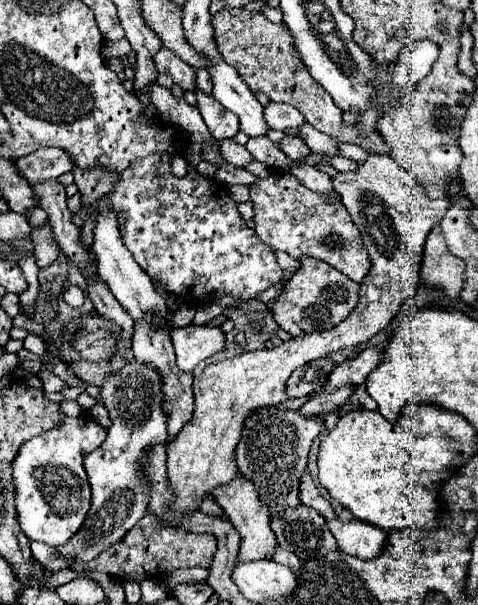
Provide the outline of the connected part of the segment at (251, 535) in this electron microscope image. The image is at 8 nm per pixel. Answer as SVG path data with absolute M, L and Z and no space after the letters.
M237 475L231 483L219 485L211 495L213 495L215 503L223 509L223 513L229 517L229 521L233 523L233 527L241 535L239 559L243 559L243 561L269 559L269 555L273 553L273 549L277 545L277 539L275 539L271 527L269 527L267 505L263 501L259 501L259 493L255 491L255 485L251 481L247 481L243 475Z

